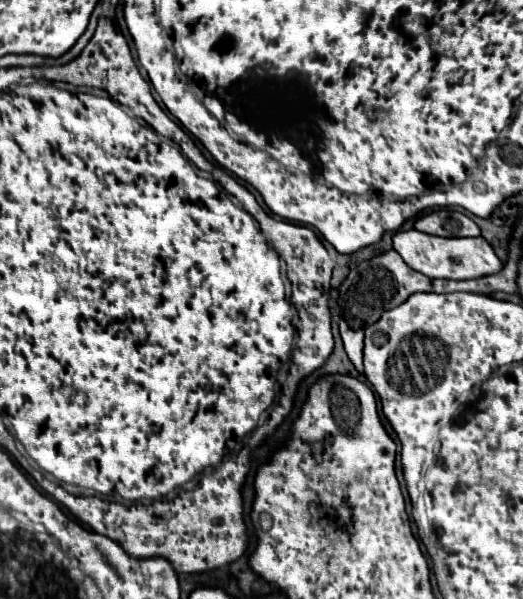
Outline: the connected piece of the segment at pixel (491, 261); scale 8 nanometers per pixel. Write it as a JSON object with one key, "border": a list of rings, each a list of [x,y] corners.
{"border":[[[398,230],[392,236],[394,250],[402,260],[416,272],[422,272],[430,278],[448,278],[448,280],[472,280],[486,274],[494,274],[502,268],[502,262],[494,254],[492,246],[482,238],[438,238],[422,234],[418,230]]]}

